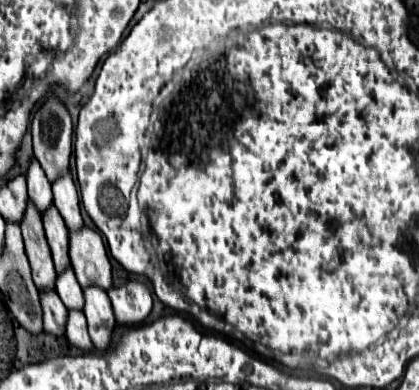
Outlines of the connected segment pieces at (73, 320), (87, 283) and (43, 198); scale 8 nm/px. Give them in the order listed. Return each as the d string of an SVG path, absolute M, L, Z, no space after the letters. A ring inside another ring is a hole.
M69 311L67 341L81 351L93 351L93 343L87 333L87 321L85 321L83 313L79 313L79 311Z
M83 227L79 233L69 233L69 245L71 265L79 285L83 289L95 285L109 291L113 287L111 263L99 233Z
M35 159L29 165L27 187L29 187L29 199L31 199L31 203L43 215L53 205L53 193L51 193L51 183L47 181L43 169L37 165Z

